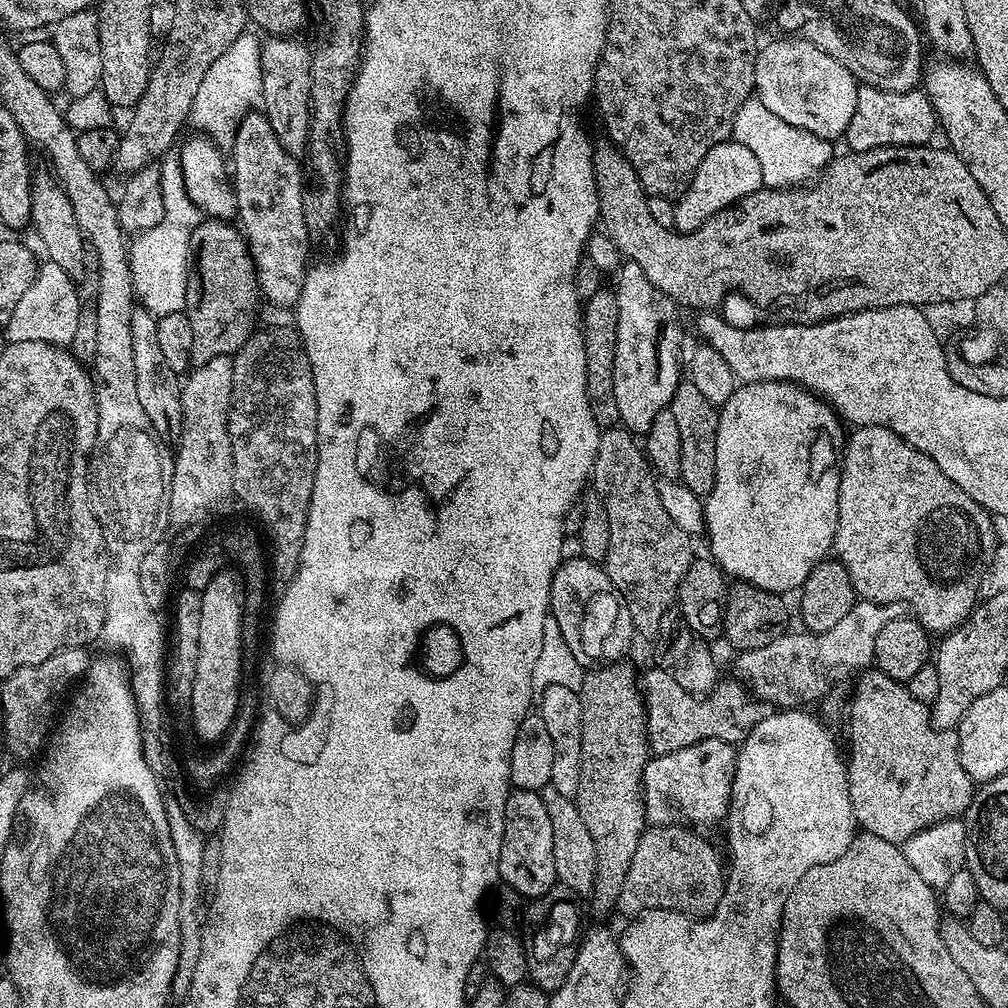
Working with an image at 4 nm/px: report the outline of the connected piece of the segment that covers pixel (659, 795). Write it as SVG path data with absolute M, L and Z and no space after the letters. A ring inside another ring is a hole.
M706 738L691 744L684 749L664 755L653 755L644 767L643 797L647 823L652 826L668 826L675 816L685 816L693 825L708 824L711 820L725 819L728 811L728 800L732 797L732 779L736 773L735 743L723 741L720 738Z

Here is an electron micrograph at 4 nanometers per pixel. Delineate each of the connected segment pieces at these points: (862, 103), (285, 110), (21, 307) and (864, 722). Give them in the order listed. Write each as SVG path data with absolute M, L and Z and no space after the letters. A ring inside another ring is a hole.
M860 86L842 140L851 151L861 152L882 146L924 146L935 132L937 135L936 112L923 91L891 92Z
M268 38L259 45L260 68L258 67L258 100L262 105L265 118L270 122L278 142L289 155L300 158L305 155L308 147L308 131L310 130L310 112L308 106L308 94L310 88L310 62L312 57L309 49L303 48L294 38Z
M45 261L37 269L32 285L18 301L16 309L5 325L4 331L9 336L7 339L11 343L38 341L53 347L69 347L82 311L74 284L73 277L62 276L60 266L52 261ZM60 280L63 286L61 289Z
M868 670L856 684L856 693L852 696L852 705L848 708L848 744L852 749L846 752L846 767L848 769L848 793L850 794L850 806L852 816L857 825L863 831L869 832L872 836L886 838L886 842L903 845L906 838L918 834L918 830L928 828L932 824L937 824L940 820L959 817L967 813L970 802L974 795L974 781L960 761L960 737L952 730L937 730L932 727L932 714L929 705L918 702L914 694L910 694L907 683L895 680L879 670Z

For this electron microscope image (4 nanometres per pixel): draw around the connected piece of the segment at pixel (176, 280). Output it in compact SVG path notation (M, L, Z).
M168 154L159 161L160 190L164 203L164 217L158 226L139 233L131 241L128 265L132 271L132 291L139 307L145 308L157 318L175 312L184 312L186 302L186 278L188 277L188 247L190 234L202 219L199 208L195 208L186 194L186 186L180 169L180 158Z

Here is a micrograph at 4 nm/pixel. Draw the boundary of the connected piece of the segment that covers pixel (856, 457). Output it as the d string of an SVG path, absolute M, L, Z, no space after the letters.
M856 426L847 433L842 463L840 464L840 485L838 486L838 522L836 523L836 539L834 552L840 563L846 566L846 570L852 578L852 585L857 597L862 600L879 600L885 604L906 604L914 613L915 619L929 634L947 634L952 629L963 624L977 607L978 584L974 579L968 580L968 571L976 564L976 559L997 543L996 532L992 529L993 517L966 490L962 490L942 470L938 470L936 463L926 454L922 454L914 446L910 446L898 434L894 434L889 428L882 426Z

